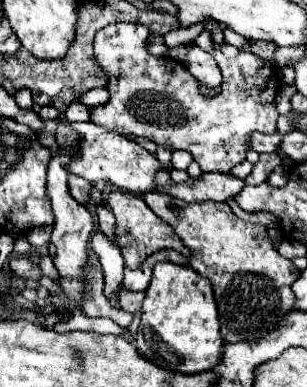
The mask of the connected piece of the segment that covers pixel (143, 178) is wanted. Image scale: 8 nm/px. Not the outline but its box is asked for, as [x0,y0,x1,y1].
[67,121,171,193]

